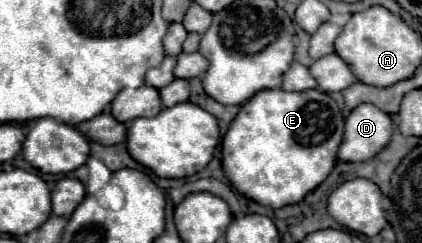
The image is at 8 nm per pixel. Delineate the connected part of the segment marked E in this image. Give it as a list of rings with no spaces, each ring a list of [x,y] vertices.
[[[264,89],[258,91],[252,99],[248,99],[234,121],[230,123],[224,139],[222,139],[222,167],[226,179],[236,187],[238,193],[248,199],[280,209],[292,203],[298,203],[316,189],[332,171],[336,163],[336,151],[342,143],[344,135],[344,119],[336,105],[336,101],[318,89],[288,93],[284,89]]]

